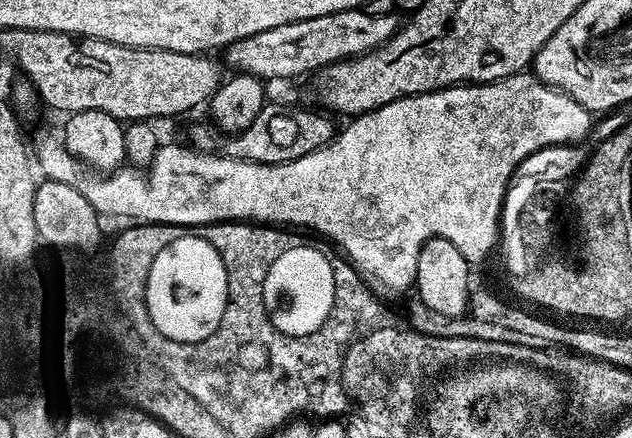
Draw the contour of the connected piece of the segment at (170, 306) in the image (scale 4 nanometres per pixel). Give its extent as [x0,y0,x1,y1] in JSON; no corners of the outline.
[146,226,227,346]

